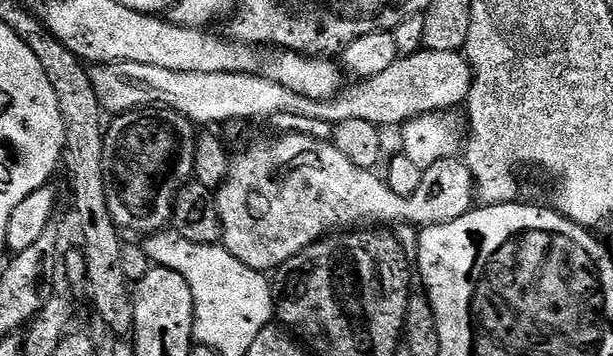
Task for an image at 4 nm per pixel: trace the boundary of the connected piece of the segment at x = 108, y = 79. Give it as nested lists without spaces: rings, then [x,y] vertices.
[[[425,48],[420,49],[418,53],[400,56],[399,60],[393,63],[393,67],[381,71],[381,75],[373,75],[351,83],[355,85],[348,84],[330,101],[318,101],[305,95],[297,95],[297,91],[289,91],[289,87],[281,87],[281,83],[273,83],[267,77],[258,77],[256,73],[169,71],[165,67],[153,67],[128,61],[115,61],[112,65],[91,65],[89,72],[93,91],[97,91],[97,99],[101,103],[104,114],[118,115],[144,107],[166,107],[185,115],[199,127],[215,127],[211,125],[219,125],[222,121],[251,121],[254,117],[274,119],[280,113],[305,119],[321,119],[332,127],[337,123],[345,123],[345,119],[365,119],[365,123],[373,123],[380,127],[386,125],[399,127],[404,122],[426,113],[458,110],[458,105],[460,108],[466,102],[471,86],[471,65],[462,52],[433,51]]]

